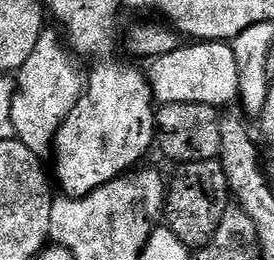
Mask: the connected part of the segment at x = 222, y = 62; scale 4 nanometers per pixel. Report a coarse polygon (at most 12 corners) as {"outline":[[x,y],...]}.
{"outline":[[191,43],[152,62],[161,105],[238,100],[232,44]]}

